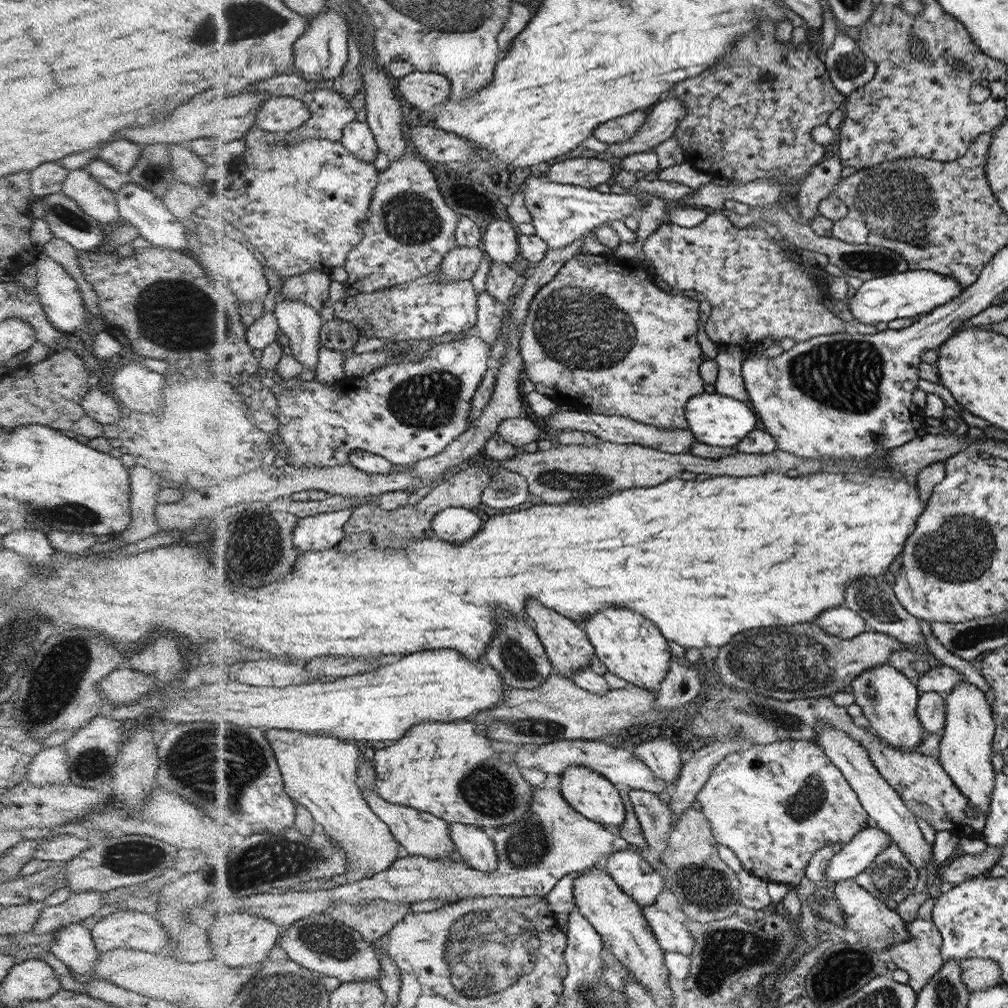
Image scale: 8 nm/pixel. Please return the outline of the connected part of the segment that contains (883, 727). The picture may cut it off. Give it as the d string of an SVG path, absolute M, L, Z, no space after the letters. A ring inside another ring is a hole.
M889 664L884 666L870 668L870 670L864 671L856 680L850 685L849 692L854 694L855 703L862 708L862 716L868 719L870 724L870 731L874 733L880 740L886 742L888 746L898 748L900 750L906 750L909 752L916 752L916 748L924 742L922 741L922 733L924 726L919 720L918 716L918 702L921 693L918 686L914 681L911 681L896 668L893 668Z

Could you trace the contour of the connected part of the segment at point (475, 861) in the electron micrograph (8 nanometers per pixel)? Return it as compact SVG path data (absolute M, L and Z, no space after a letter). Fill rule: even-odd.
M464 823L451 824L452 838L463 861L472 869L482 872L495 871L499 866L499 857L494 840L491 840L481 827Z

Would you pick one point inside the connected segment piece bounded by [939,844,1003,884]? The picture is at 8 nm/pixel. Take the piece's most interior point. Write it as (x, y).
(962, 867)

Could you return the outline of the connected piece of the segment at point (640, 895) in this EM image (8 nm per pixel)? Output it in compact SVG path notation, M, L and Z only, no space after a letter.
M613 852L604 862L604 867L628 896L641 906L650 906L659 898L664 879L644 859L642 852Z

